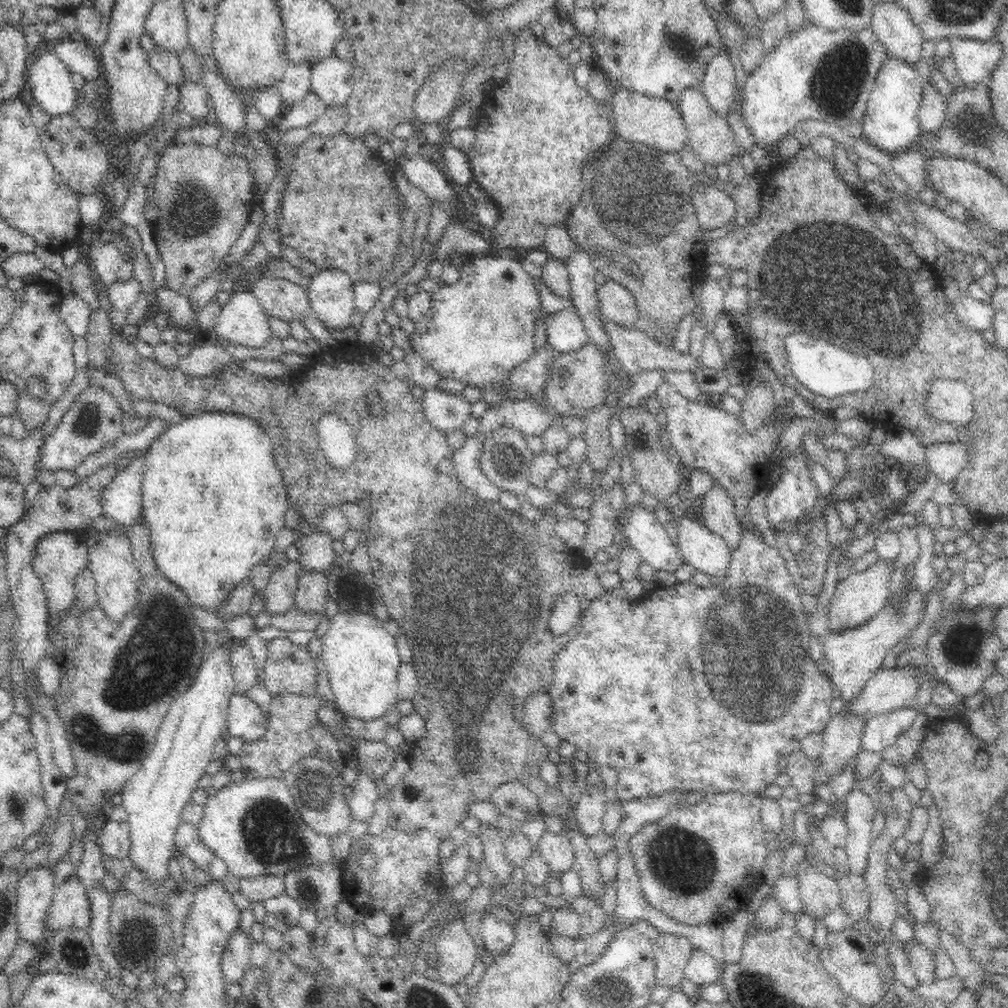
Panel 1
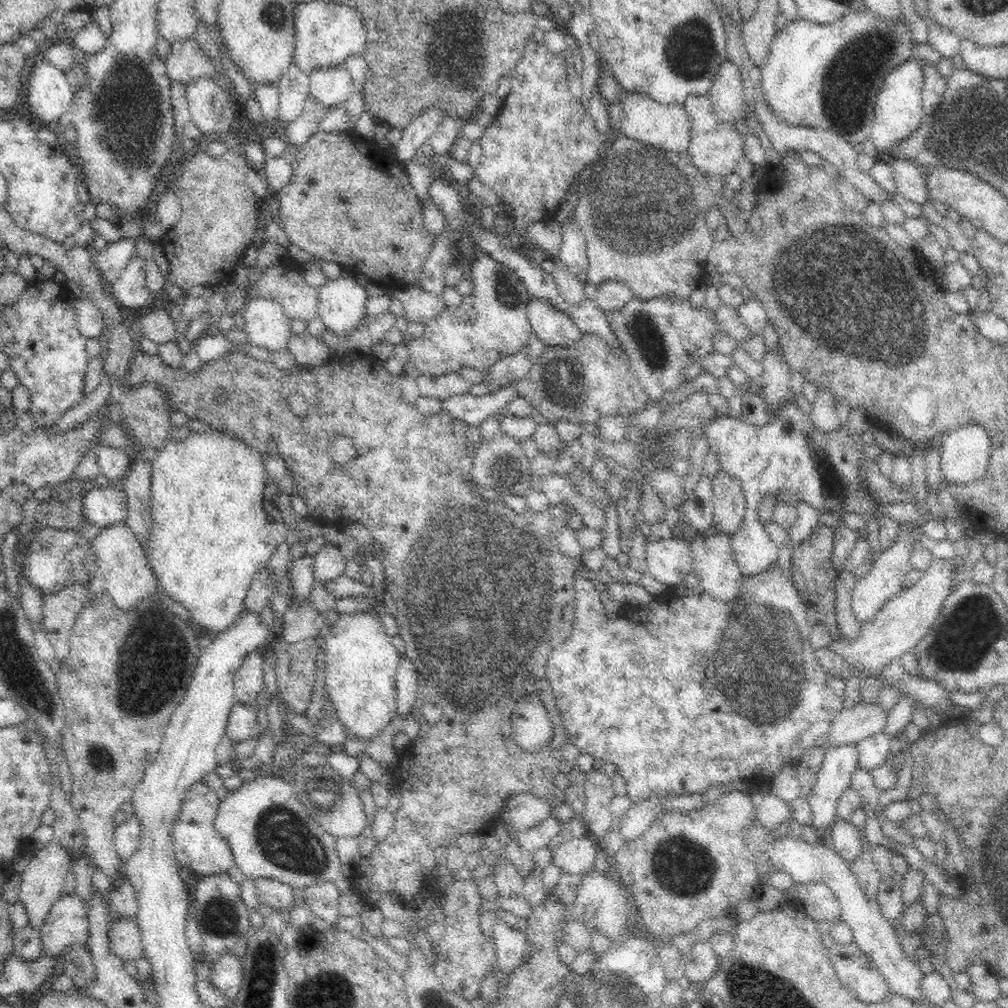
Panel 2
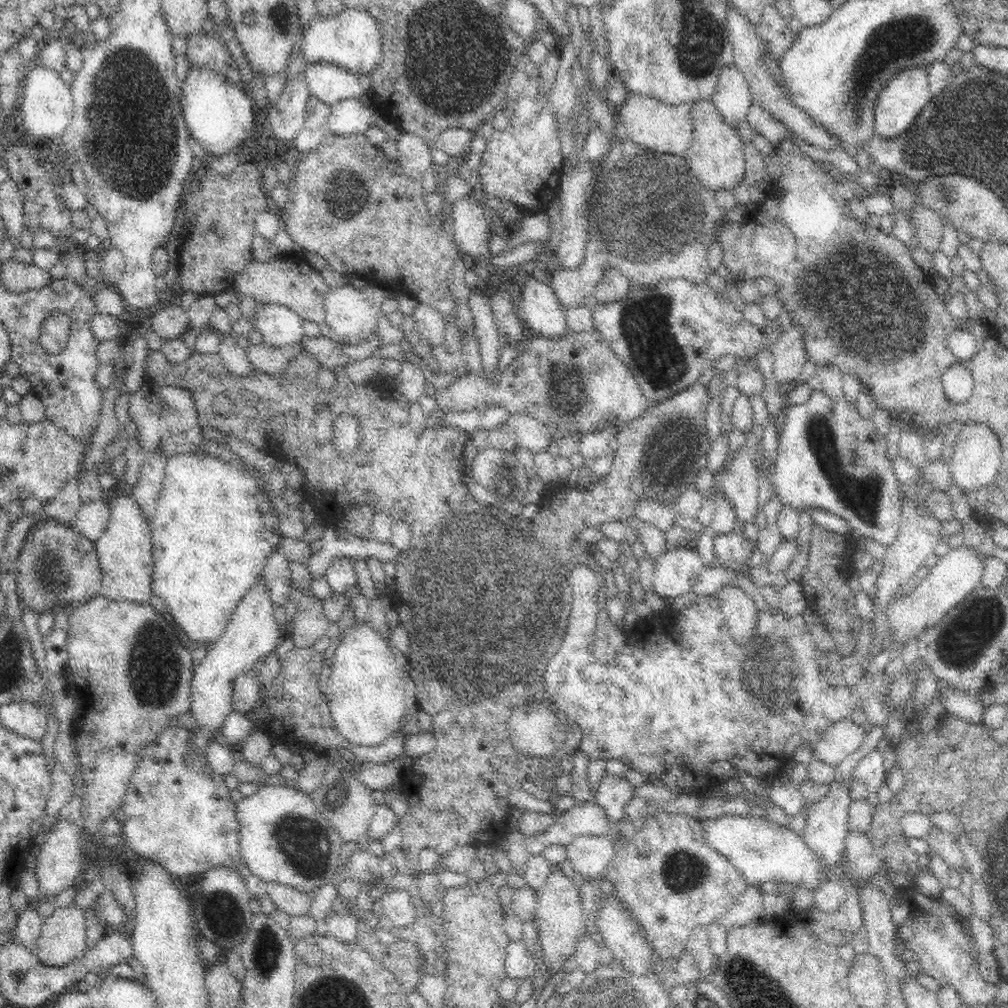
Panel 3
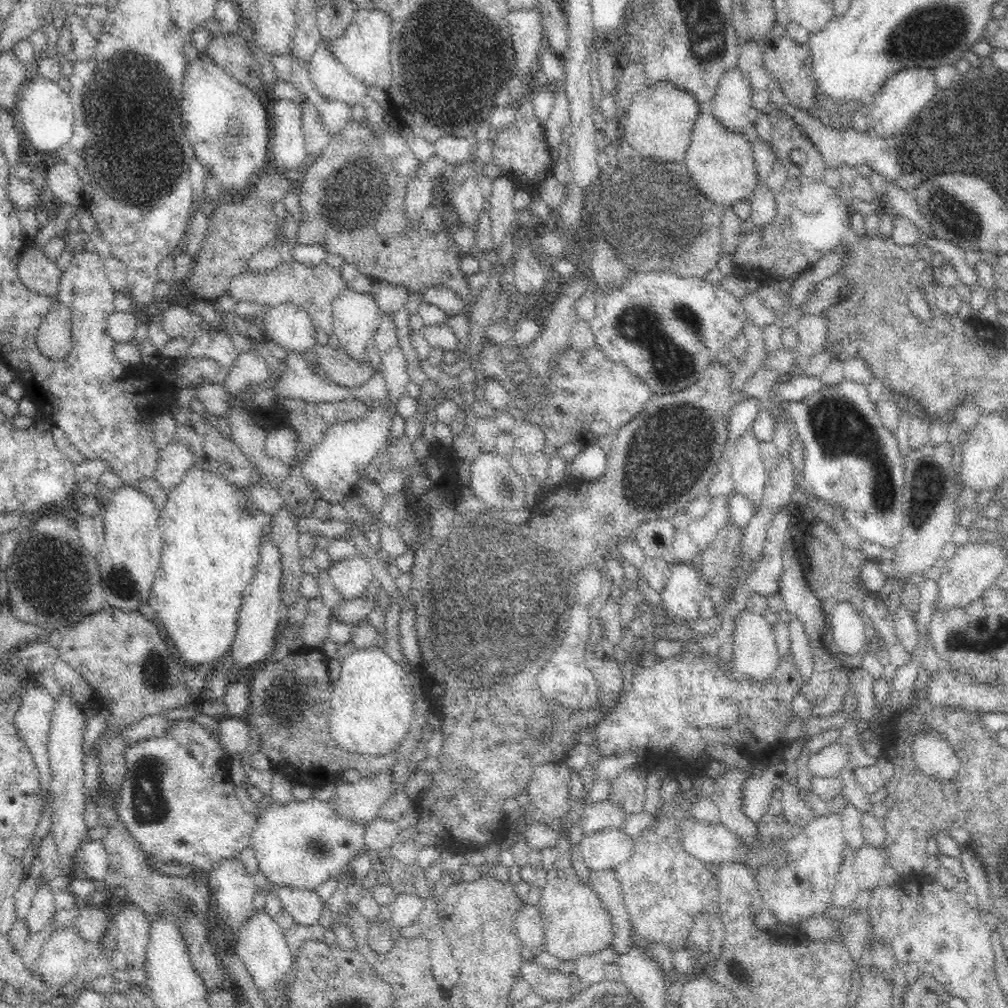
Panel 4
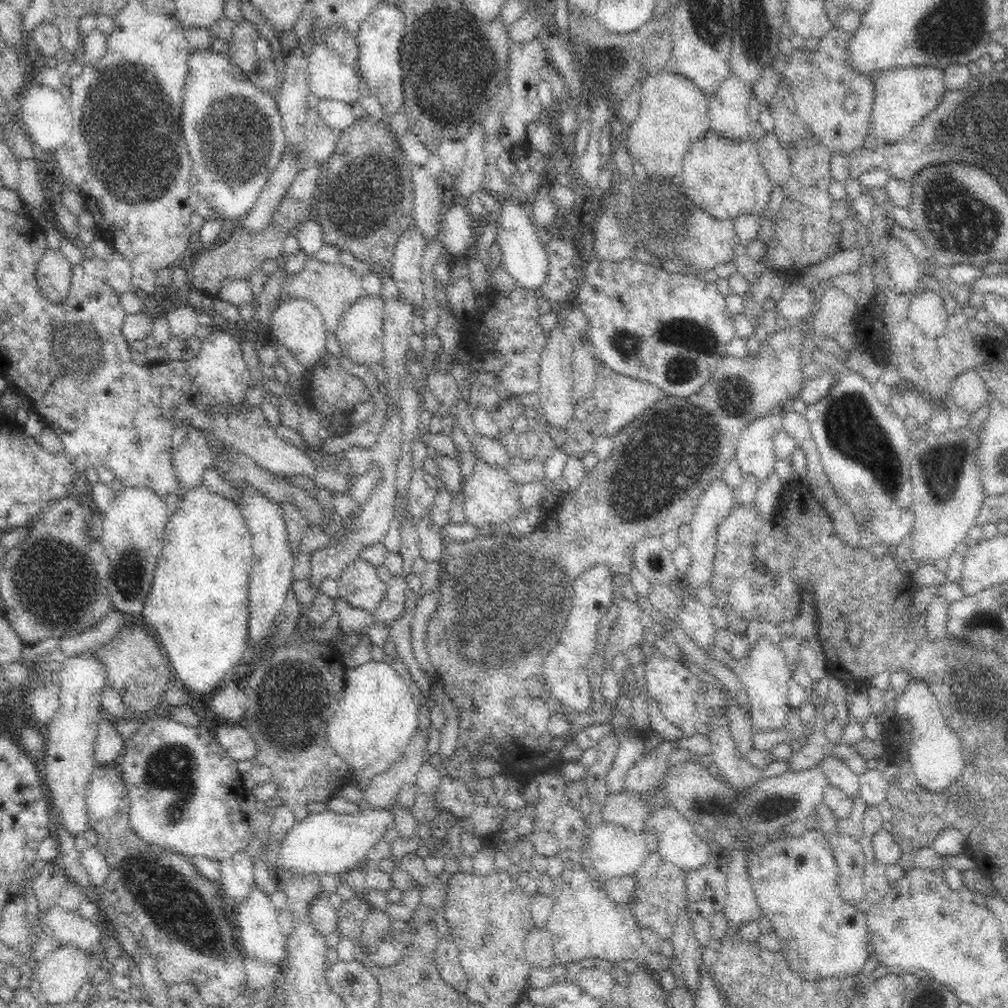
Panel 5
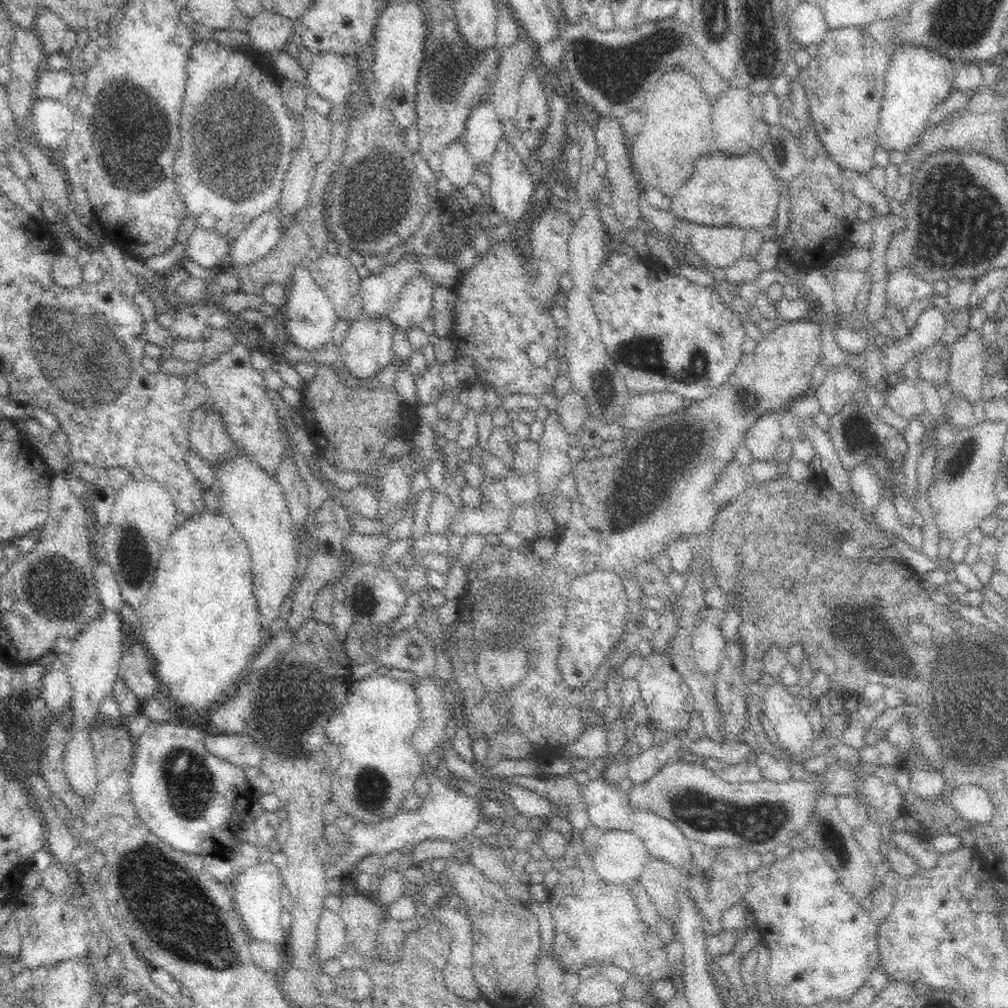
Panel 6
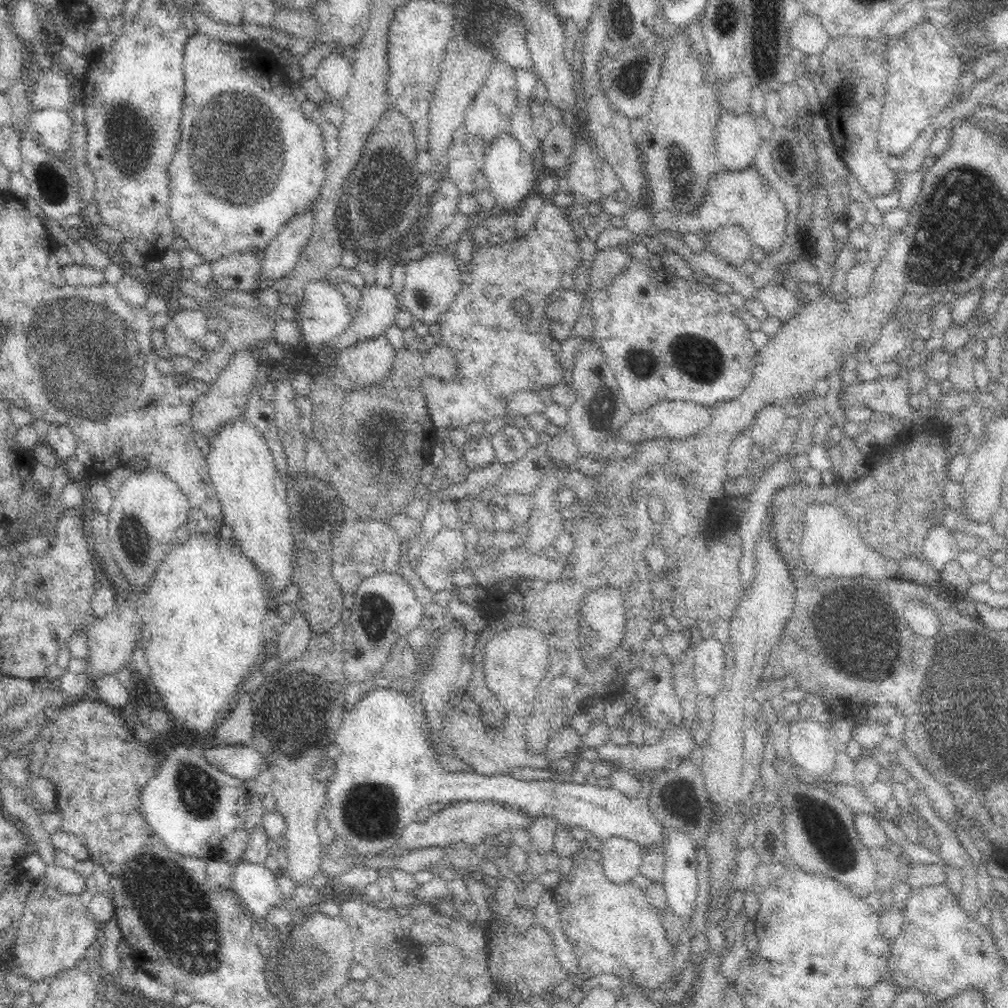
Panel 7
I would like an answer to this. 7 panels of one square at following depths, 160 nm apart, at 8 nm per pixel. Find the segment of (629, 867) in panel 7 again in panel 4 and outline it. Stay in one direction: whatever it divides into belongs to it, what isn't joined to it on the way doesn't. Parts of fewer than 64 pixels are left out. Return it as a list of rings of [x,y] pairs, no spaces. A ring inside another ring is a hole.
[[[608,828],[595,834],[584,835],[580,844],[580,854],[588,871],[615,871],[623,862],[632,860],[636,854],[636,839],[628,837],[622,828]]]

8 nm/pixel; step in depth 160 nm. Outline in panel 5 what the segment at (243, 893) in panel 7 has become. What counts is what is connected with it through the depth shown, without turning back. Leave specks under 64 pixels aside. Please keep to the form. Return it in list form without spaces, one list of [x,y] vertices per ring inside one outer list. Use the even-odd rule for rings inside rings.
[[[257,883],[248,892],[248,896],[237,904],[236,922],[238,922],[238,938],[237,943],[241,947],[244,957],[256,957],[260,961],[268,961],[281,966],[285,961],[286,952],[286,936],[280,932],[278,928],[278,912],[274,908],[274,904],[270,902],[270,896],[261,890]]]

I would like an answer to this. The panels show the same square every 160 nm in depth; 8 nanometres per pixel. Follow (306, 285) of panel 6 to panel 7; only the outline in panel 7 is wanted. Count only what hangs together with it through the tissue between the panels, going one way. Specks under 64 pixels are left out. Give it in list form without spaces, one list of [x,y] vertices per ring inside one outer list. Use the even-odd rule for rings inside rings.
[[[322,280],[309,284],[305,288],[305,297],[297,308],[298,327],[301,337],[312,346],[326,346],[337,340],[346,329],[356,322],[356,310],[354,310],[340,289],[328,285]]]

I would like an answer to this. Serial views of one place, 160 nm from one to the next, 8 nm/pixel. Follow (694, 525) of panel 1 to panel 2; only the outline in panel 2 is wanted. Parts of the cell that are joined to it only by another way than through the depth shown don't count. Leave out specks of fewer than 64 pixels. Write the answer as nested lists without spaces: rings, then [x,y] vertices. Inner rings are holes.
[[[722,532],[715,535],[698,533],[696,537],[688,541],[693,552],[693,560],[695,560],[693,570],[699,578],[699,591],[724,603],[737,601],[743,587],[743,574],[738,564],[732,560],[731,535]]]

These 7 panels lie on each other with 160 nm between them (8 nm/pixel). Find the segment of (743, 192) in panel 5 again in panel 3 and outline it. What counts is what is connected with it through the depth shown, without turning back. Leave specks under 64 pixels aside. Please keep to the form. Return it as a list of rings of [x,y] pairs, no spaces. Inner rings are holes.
[[[712,101],[693,103],[691,121],[693,124],[692,144],[686,152],[686,162],[694,177],[709,191],[733,190],[744,183],[746,161],[744,143],[738,135],[738,130],[723,121],[722,115],[716,110]]]

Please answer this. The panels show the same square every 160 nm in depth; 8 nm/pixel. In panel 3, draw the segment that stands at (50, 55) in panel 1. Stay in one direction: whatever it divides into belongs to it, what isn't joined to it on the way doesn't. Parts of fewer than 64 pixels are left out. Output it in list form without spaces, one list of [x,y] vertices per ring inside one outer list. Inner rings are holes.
[[[37,62],[29,65],[27,77],[24,80],[21,88],[21,96],[18,104],[18,114],[25,130],[26,139],[30,143],[38,142],[38,140],[47,140],[47,145],[50,141],[59,143],[62,135],[68,130],[72,123],[74,105],[71,97],[69,85],[60,79],[59,72],[50,70]]]

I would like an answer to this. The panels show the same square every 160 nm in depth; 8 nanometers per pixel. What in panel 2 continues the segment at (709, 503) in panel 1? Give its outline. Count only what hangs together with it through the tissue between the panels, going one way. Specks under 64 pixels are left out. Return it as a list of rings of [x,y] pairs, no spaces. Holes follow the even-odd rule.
[[[723,471],[712,479],[713,522],[718,524],[720,532],[733,535],[742,524],[747,509],[742,481]]]

